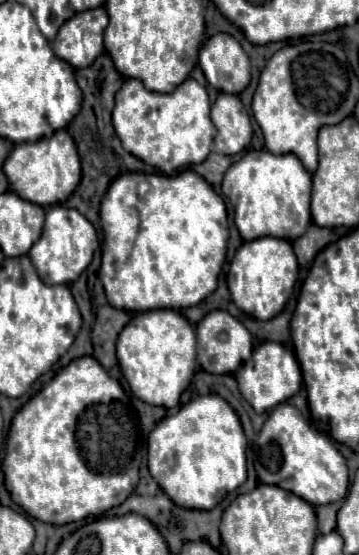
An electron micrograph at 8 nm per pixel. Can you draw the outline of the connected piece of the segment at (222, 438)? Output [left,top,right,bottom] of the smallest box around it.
[149,396,247,510]

